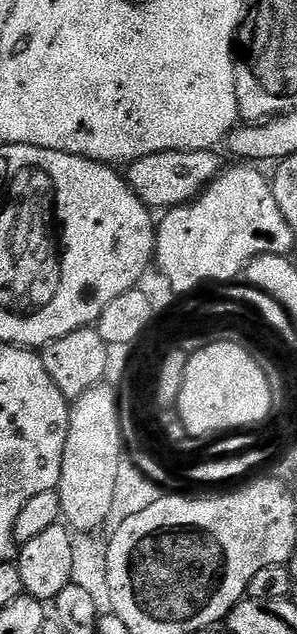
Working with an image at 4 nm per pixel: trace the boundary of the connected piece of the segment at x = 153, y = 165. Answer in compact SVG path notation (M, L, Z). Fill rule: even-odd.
M215 151L206 152L163 152L150 154L150 158L138 158L127 165L126 179L134 194L138 194L141 202L163 204L175 208L179 204L190 204L213 178L220 175L222 163Z

